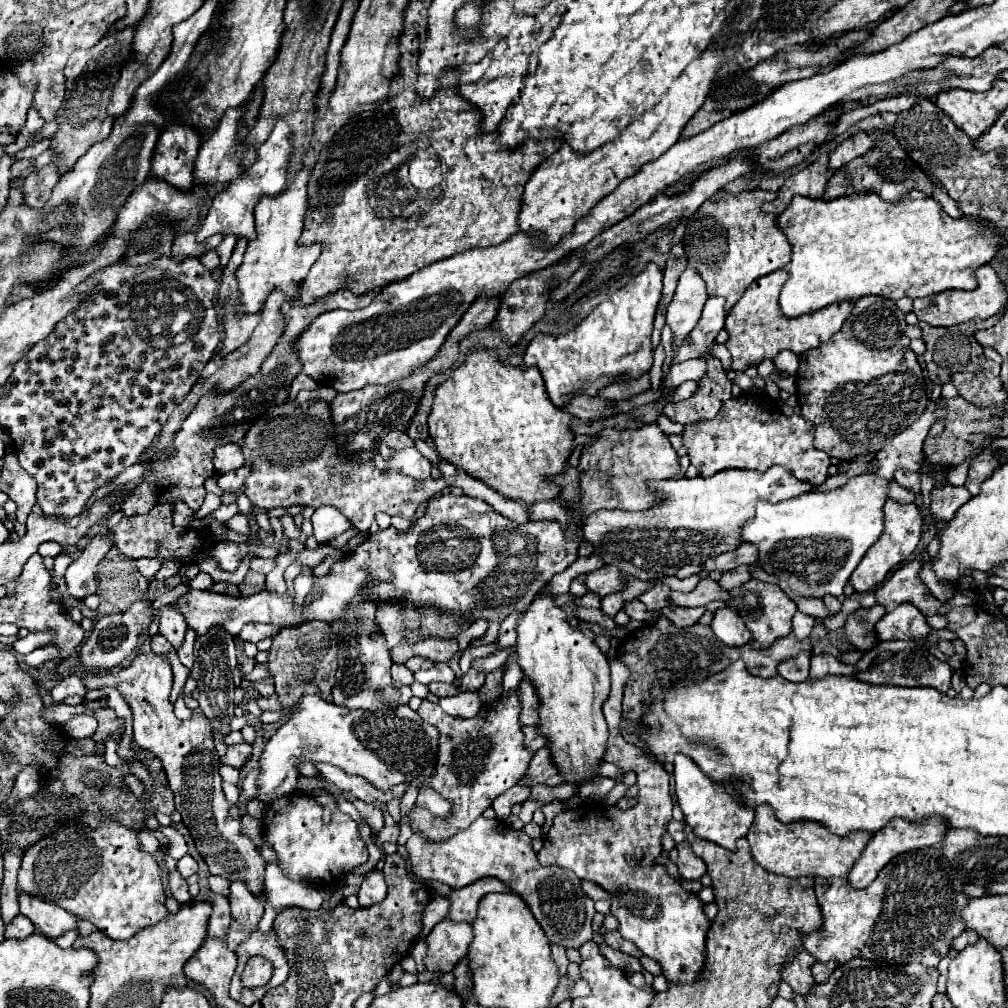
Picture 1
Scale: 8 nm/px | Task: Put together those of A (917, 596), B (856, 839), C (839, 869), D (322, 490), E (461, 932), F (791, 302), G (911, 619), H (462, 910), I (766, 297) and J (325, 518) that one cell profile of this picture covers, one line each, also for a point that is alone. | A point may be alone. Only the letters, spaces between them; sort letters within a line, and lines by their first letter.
A
B C
D
E
F
G
H
I
J

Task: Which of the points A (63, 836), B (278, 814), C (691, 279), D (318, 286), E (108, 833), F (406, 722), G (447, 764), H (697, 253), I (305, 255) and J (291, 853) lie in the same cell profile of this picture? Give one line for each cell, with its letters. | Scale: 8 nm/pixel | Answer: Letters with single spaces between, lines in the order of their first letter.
A E
B J
C
D
F
G
H
I

